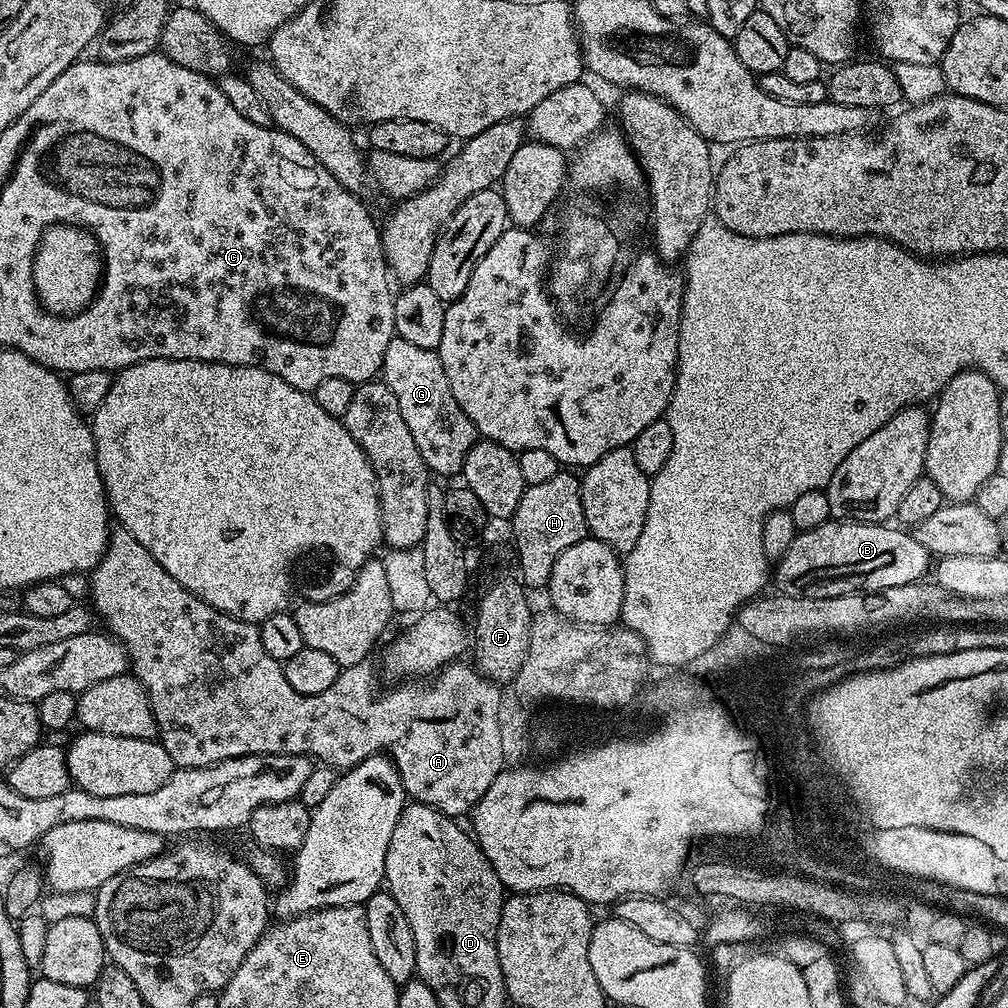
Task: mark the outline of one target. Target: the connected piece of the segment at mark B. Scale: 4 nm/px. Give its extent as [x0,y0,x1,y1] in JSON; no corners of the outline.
[774,518,933,598]

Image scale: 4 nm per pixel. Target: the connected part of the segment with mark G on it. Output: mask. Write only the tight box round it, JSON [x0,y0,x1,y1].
[382,335,478,476]

